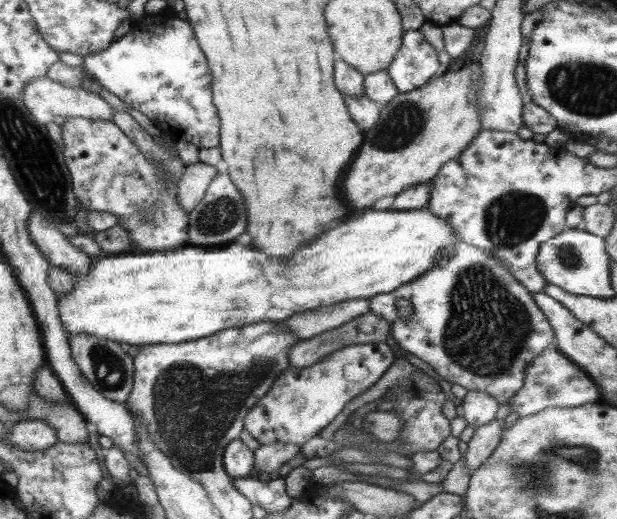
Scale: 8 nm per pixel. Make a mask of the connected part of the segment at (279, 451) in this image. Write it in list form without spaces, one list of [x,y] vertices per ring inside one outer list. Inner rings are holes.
[[[275,441],[268,445],[259,445],[252,454],[254,456],[253,466],[261,473],[272,473],[290,458],[300,452],[300,446]]]

